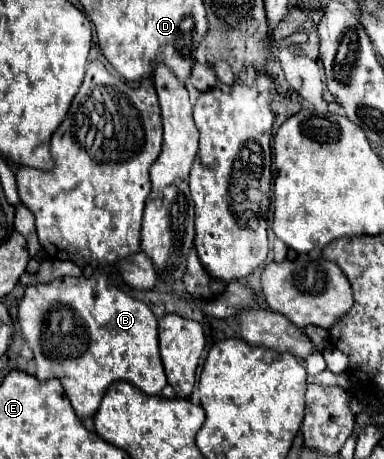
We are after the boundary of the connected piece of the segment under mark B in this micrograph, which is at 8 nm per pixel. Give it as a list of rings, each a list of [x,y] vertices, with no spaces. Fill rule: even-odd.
[[[96,274],[96,278],[66,276],[66,278],[56,278],[54,282],[48,282],[48,284],[28,286],[18,306],[18,324],[20,324],[22,336],[26,338],[28,346],[34,352],[36,378],[38,380],[58,378],[78,418],[94,416],[106,388],[116,380],[126,380],[132,386],[140,388],[144,394],[160,394],[162,388],[168,384],[164,366],[160,360],[156,316],[144,302],[128,296],[104,274]]]

